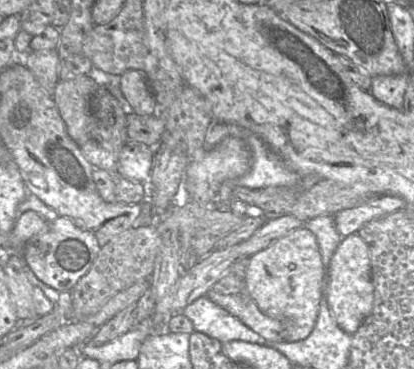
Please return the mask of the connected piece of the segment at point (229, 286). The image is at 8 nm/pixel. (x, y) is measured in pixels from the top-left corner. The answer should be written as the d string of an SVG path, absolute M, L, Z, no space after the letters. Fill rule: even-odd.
M242 257L234 262L207 291L206 296L263 338L281 342L285 338L284 324L263 313L248 291L248 262L249 257Z

